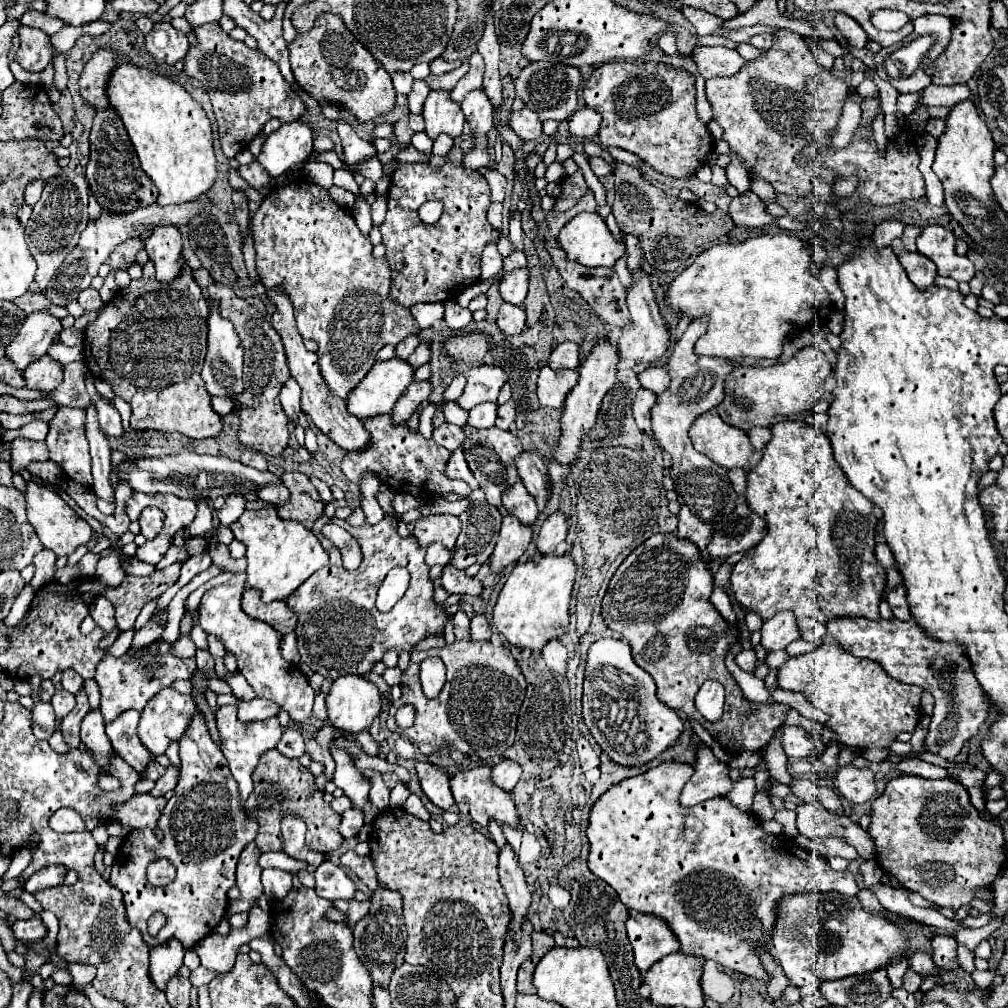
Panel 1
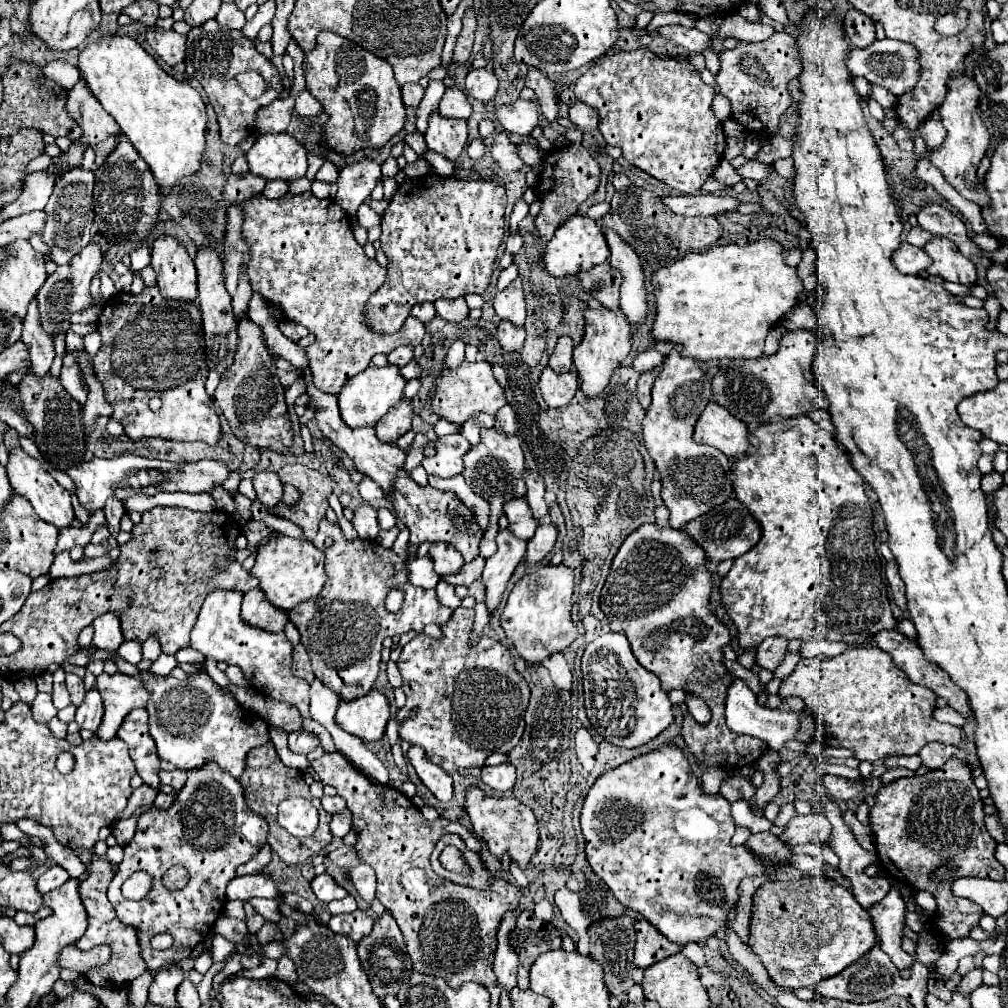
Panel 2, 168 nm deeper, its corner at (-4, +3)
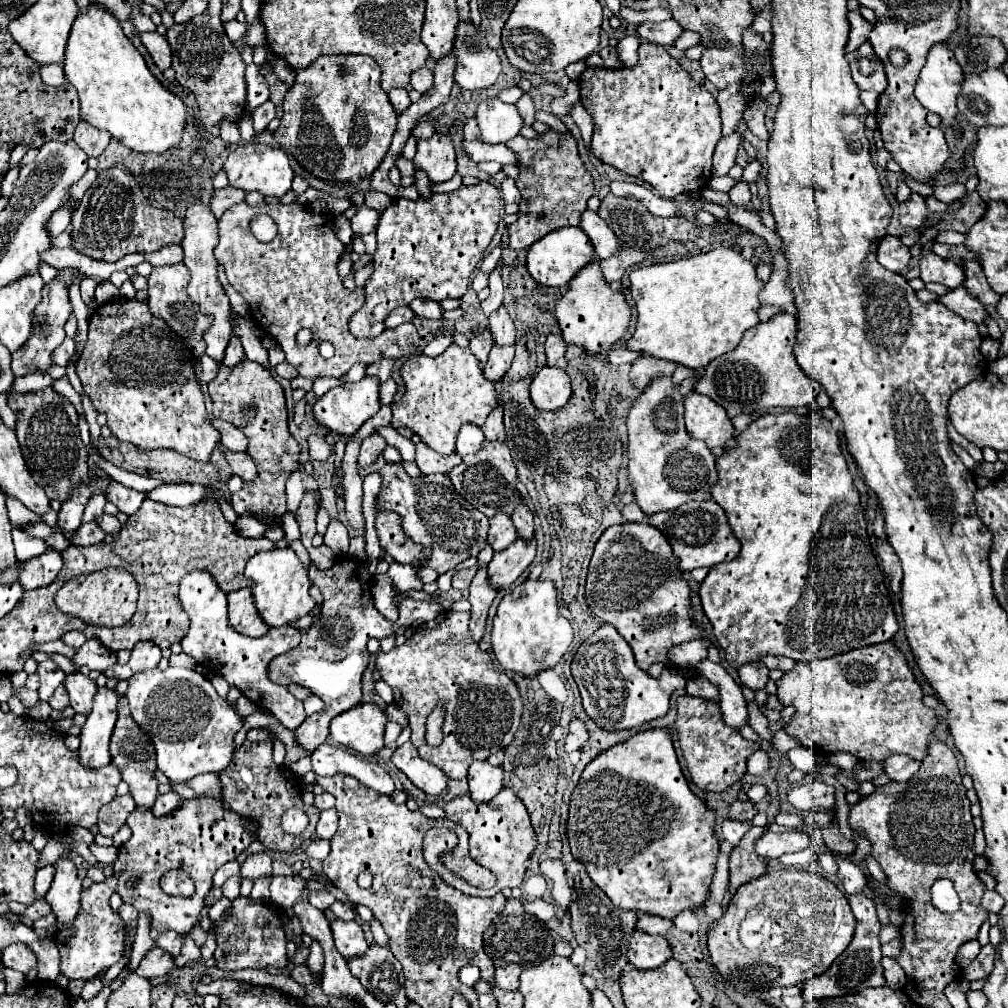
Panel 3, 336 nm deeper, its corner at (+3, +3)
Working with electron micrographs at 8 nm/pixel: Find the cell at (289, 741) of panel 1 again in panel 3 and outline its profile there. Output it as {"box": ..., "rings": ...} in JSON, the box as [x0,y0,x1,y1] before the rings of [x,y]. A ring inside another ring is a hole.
{"box":[269,555,443,751],"rings":[[[349,555],[337,557],[337,561],[325,571],[311,563],[309,579],[323,593],[321,617],[319,621],[311,623],[307,631],[301,633],[301,643],[295,649],[273,659],[269,675],[271,679],[275,679],[275,683],[283,685],[299,683],[325,701],[325,709],[321,713],[307,717],[293,731],[295,741],[305,751],[315,751],[315,747],[325,743],[325,739],[329,737],[329,721],[341,711],[347,711],[361,703],[361,677],[369,663],[367,641],[373,637],[377,639],[389,637],[401,627],[423,625],[435,619],[443,609],[437,603],[415,603],[411,597],[407,597],[399,603],[399,619],[397,621],[385,619],[373,605],[371,573],[367,569],[367,563],[351,559]]]}

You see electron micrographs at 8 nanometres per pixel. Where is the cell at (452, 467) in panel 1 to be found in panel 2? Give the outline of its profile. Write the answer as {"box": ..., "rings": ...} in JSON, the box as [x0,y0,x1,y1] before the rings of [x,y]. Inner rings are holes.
{"box":[422,433,470,479],"rings":[[[460,433],[438,437],[434,449],[436,453],[432,457],[424,457],[422,461],[422,467],[428,473],[446,479],[464,471],[462,457],[470,449],[470,443]]]}

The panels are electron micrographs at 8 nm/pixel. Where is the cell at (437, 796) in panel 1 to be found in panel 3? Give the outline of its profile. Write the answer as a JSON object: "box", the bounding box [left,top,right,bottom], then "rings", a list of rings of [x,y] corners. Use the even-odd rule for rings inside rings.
{"box":[391,741,447,797],"rings":[[[409,741],[395,749],[391,761],[395,763],[395,767],[399,771],[403,771],[409,777],[409,781],[415,787],[425,791],[427,795],[437,797],[445,791],[445,787],[447,787],[445,773],[439,767],[435,767],[435,765],[427,763],[425,759],[421,759],[419,753],[415,751],[415,747]]]}

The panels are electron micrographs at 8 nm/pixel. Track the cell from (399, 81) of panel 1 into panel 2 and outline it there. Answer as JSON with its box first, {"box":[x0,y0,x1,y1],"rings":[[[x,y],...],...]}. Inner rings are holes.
{"box":[402,83,424,107],"rings":[[[416,83],[416,85],[402,85],[402,101],[406,107],[418,107],[418,103],[424,97],[424,89]]]}

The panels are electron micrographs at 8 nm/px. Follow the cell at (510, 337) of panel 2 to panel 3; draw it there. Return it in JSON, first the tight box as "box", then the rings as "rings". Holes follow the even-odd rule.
{"box":[483,343,515,381],"rings":[[[493,343],[493,349],[489,353],[489,361],[483,369],[485,377],[493,379],[493,381],[501,379],[511,365],[513,353],[515,353],[515,345],[497,345],[497,343]]]}

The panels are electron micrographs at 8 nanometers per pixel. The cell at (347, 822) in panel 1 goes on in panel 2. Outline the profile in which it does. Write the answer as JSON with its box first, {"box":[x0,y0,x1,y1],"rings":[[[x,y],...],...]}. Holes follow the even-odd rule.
{"box":[330,809,352,837],"rings":[[[348,809],[332,815],[330,831],[332,831],[334,837],[344,837],[350,829],[352,829],[352,817],[350,817],[350,811],[348,811]]]}

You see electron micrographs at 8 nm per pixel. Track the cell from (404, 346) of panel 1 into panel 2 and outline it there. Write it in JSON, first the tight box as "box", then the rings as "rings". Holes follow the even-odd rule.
{"box":[388,347,412,367],"rings":[[[398,347],[398,349],[390,351],[390,355],[388,355],[388,363],[396,365],[396,367],[406,365],[410,359],[412,359],[412,347]]]}

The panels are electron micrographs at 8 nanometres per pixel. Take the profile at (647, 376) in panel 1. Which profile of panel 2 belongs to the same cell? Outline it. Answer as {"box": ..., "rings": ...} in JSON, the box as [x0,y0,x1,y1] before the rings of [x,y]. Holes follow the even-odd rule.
{"box":[632,349,662,373],"rings":[[[646,349],[642,353],[638,353],[632,361],[632,367],[638,371],[638,373],[644,373],[644,371],[650,371],[654,367],[658,367],[662,363],[662,355],[656,351],[656,349]]]}

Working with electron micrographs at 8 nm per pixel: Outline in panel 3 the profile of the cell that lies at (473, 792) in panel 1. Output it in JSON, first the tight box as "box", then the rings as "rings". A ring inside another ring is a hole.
{"box":[445,787,537,889],"rings":[[[503,787],[495,799],[489,803],[477,803],[471,799],[469,793],[451,799],[445,807],[447,819],[459,823],[461,827],[467,827],[469,833],[469,855],[473,861],[477,861],[481,867],[489,869],[495,877],[501,889],[505,887],[519,887],[525,879],[525,861],[533,853],[537,839],[535,831],[529,823],[527,809],[519,797]]]}

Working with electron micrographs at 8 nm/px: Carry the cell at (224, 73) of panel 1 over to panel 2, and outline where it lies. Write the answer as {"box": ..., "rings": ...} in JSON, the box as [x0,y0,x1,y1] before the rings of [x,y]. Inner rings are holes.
{"box":[186,19,282,145],"rings":[[[216,19],[192,27],[186,35],[186,75],[200,81],[210,105],[218,117],[220,139],[226,145],[238,145],[240,139],[252,135],[256,111],[282,93],[282,79],[276,67],[254,49],[254,43],[242,31],[228,31]]]}

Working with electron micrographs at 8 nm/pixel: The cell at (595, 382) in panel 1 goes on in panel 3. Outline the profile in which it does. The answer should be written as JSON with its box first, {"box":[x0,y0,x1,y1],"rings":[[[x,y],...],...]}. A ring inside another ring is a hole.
{"box":[555,261,631,353],"rings":[[[593,261],[585,267],[585,271],[579,271],[579,275],[575,275],[575,281],[569,283],[569,291],[557,303],[555,315],[559,319],[563,339],[567,345],[575,345],[589,353],[601,353],[601,351],[611,351],[613,345],[623,339],[629,327],[631,313],[623,293],[613,291],[605,283],[599,271],[599,263]]]}

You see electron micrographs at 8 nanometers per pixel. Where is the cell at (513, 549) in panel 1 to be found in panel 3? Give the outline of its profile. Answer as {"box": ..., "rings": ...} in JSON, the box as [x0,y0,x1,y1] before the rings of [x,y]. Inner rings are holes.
{"box":[469,565,497,641],"rings":[[[487,565],[477,571],[477,575],[471,581],[469,587],[469,603],[471,603],[471,635],[475,641],[481,641],[485,633],[485,623],[487,623],[487,611],[497,595],[497,589],[491,585],[491,579],[487,577]]]}

